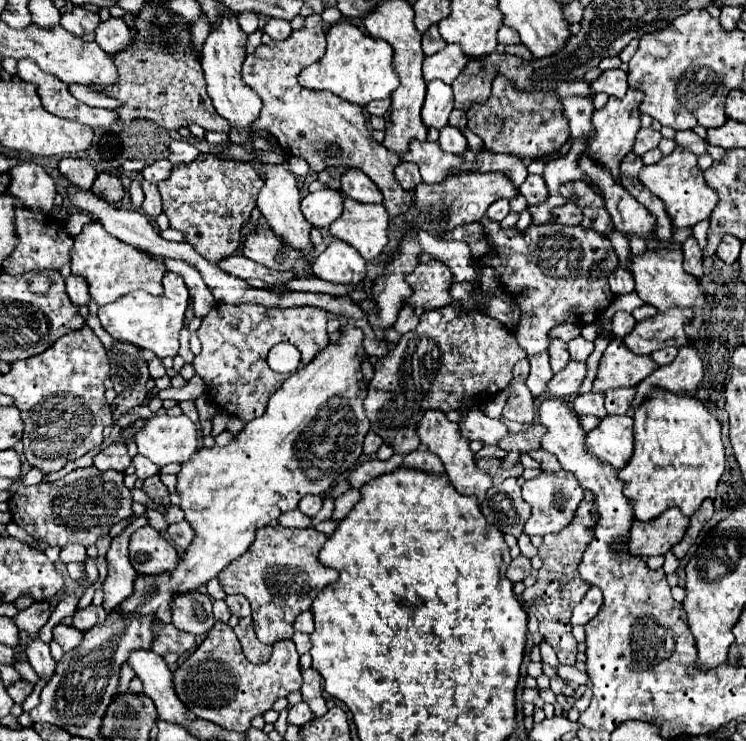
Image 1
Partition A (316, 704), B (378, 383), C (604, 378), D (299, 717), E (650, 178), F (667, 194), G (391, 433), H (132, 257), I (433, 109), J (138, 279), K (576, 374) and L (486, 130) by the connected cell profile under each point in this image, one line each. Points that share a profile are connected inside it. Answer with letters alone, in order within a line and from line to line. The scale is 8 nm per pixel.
A
B G
C
D
E F
H J
I
K
L

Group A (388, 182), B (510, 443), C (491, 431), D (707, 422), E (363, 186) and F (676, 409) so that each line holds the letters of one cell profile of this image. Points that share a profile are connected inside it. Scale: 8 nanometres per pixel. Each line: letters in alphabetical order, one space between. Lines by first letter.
A
B
C
D F
E

